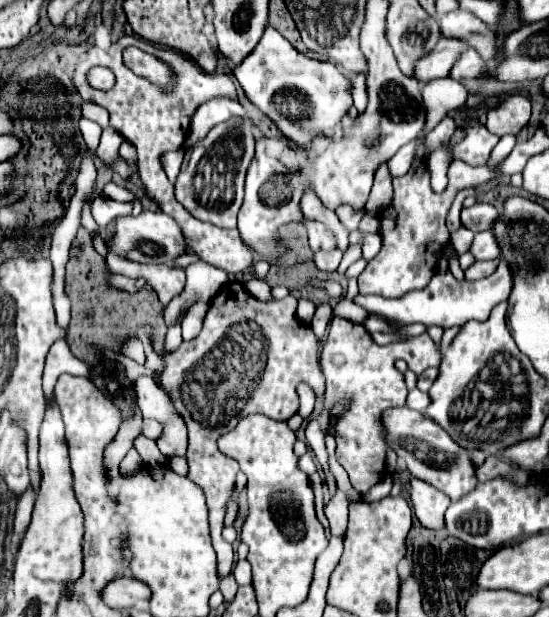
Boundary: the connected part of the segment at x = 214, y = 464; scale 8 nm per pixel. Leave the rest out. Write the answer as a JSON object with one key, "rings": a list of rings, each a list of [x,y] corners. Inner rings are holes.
{"rings":[[[230,281],[210,301],[200,335],[194,341],[182,343],[178,351],[164,357],[166,369],[162,373],[162,383],[188,427],[188,477],[204,491],[208,501],[212,545],[216,549],[220,579],[230,575],[234,563],[234,549],[222,539],[220,531],[224,527],[226,505],[234,495],[236,473],[240,467],[238,461],[218,451],[216,439],[228,433],[246,415],[262,413],[276,421],[288,421],[298,411],[296,387],[300,381],[306,381],[316,395],[322,395],[324,375],[318,367],[316,351],[318,341],[314,333],[306,331],[306,327],[296,319],[296,299],[290,299],[290,303],[262,303],[254,299],[242,283]],[[230,329],[234,333],[228,333]],[[252,333],[256,333],[260,347],[256,347],[254,357],[244,351],[252,341]],[[234,351],[240,355],[234,355]],[[226,381],[236,381],[236,393],[206,393],[204,389],[194,391],[196,387],[216,387]]]}

